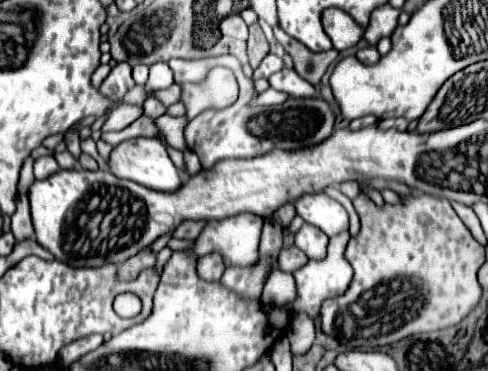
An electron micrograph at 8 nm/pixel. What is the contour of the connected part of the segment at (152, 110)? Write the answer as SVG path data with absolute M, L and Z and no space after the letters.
M148 97L146 101L144 101L144 115L148 115L150 119L156 119L156 117L160 117L160 115L164 115L166 113L166 107L162 105L162 101L158 101L156 97Z

